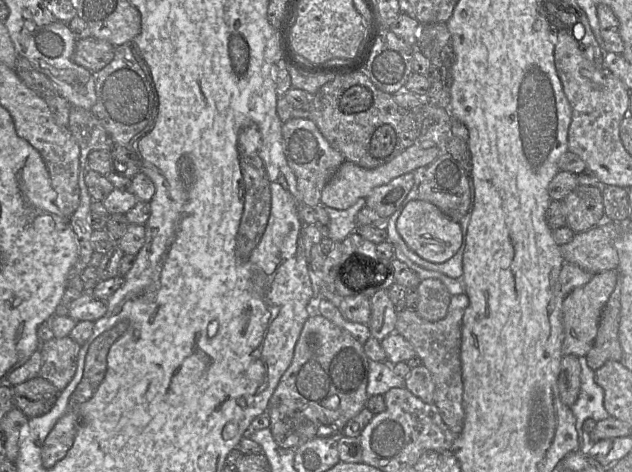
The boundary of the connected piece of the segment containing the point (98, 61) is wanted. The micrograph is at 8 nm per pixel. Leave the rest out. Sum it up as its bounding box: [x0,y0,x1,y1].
[72,36,115,74]

